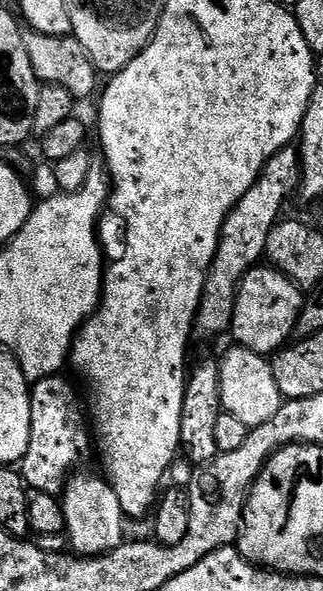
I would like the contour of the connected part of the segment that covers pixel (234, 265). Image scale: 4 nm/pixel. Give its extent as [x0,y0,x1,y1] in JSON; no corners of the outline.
[193,148,301,337]

